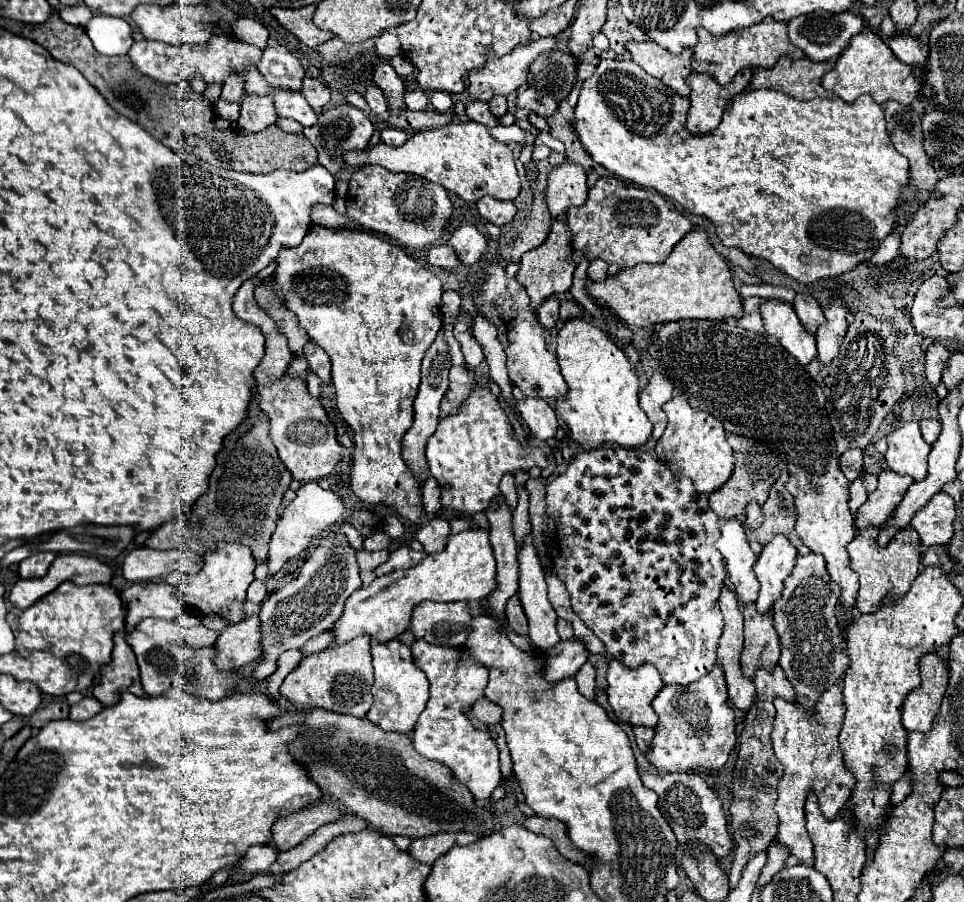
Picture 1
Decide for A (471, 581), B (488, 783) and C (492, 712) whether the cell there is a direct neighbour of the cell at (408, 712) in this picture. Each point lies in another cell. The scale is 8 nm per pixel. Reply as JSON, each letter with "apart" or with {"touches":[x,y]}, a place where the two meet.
{"A":{"touches":[388,640]},"B":{"touches":[427,682]},"C":"apart"}

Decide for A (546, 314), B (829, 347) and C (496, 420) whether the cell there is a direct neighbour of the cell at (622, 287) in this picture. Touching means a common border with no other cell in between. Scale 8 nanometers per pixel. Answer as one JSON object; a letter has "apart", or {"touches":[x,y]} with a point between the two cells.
{"A":"apart","B":"apart","C":"apart"}

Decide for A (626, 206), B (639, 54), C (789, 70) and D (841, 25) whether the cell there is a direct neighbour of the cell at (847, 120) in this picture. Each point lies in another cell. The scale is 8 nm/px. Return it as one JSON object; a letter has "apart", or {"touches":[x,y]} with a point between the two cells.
{"A":{"touches":[643,186]},"B":{"touches":[659,79]},"C":{"touches":[783,93]},"D":"apart"}

